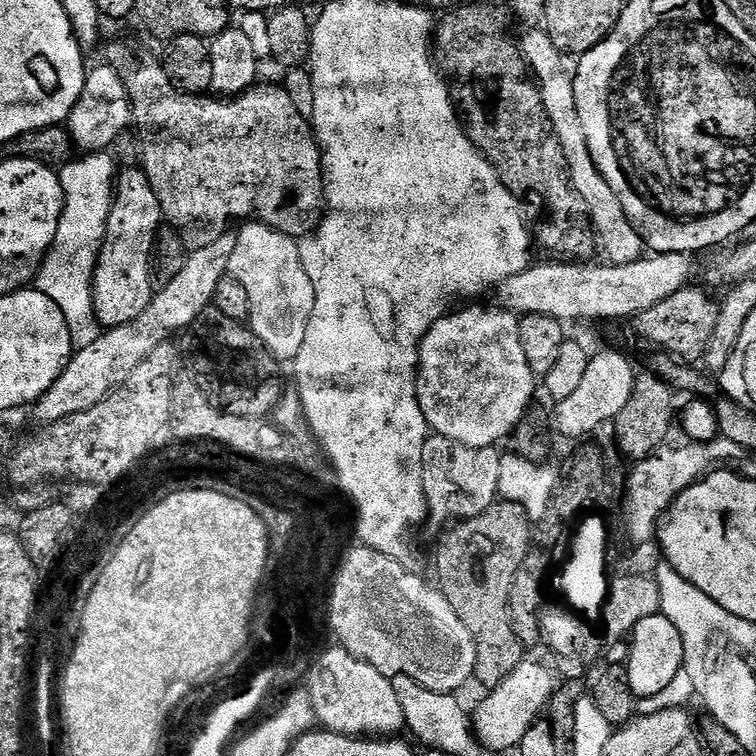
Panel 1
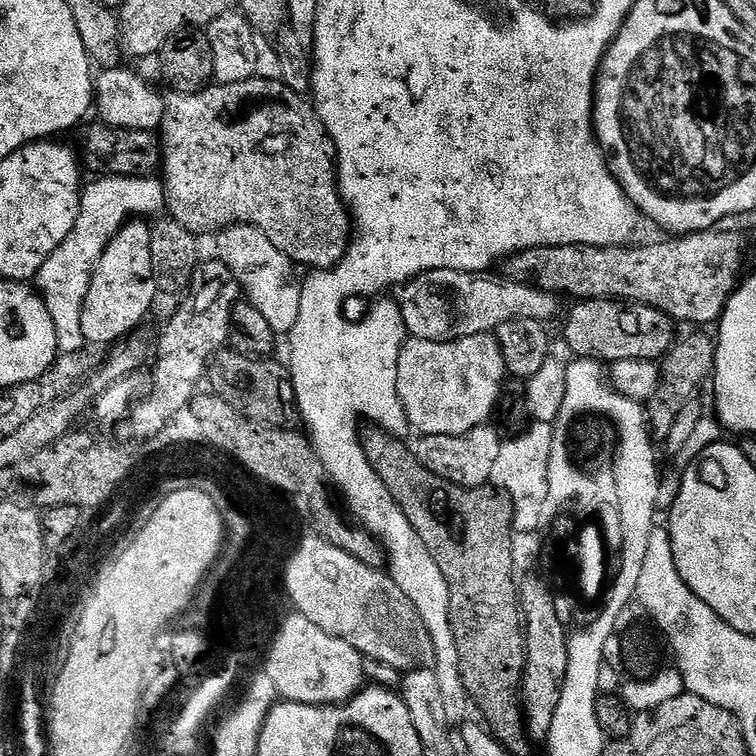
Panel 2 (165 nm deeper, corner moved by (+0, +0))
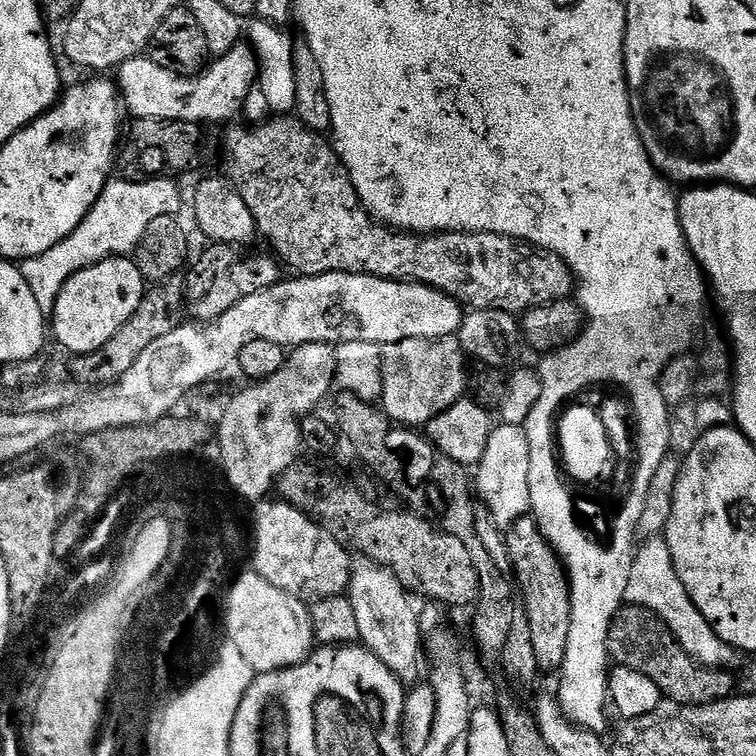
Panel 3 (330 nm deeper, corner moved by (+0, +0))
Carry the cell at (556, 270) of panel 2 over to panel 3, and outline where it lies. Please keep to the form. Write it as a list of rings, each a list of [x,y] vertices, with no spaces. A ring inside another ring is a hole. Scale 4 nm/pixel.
[[[273,115],[265,124],[257,128],[232,128],[228,137],[224,140],[224,156],[228,159],[228,172],[231,183],[237,189],[242,190],[244,201],[252,210],[252,217],[256,219],[256,227],[259,235],[265,236],[273,244],[275,255],[285,265],[293,268],[293,273],[302,276],[321,276],[327,272],[349,272],[359,276],[377,276],[387,280],[411,280],[418,284],[425,284],[444,292],[455,298],[462,306],[472,310],[489,308],[490,310],[502,310],[513,314],[523,314],[530,308],[537,308],[543,304],[553,304],[555,300],[571,297],[574,292],[574,277],[572,271],[565,266],[563,260],[559,260],[552,252],[537,250],[533,245],[525,244],[523,240],[517,240],[510,236],[494,234],[493,232],[437,232],[435,234],[413,234],[402,232],[395,228],[387,227],[375,220],[364,211],[364,205],[356,197],[354,186],[349,181],[344,164],[336,155],[335,147],[327,139],[321,138],[317,133],[311,132],[295,115]]]

